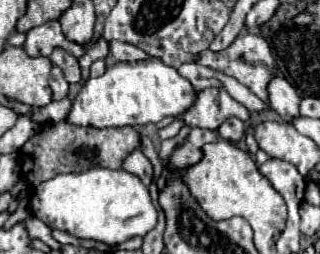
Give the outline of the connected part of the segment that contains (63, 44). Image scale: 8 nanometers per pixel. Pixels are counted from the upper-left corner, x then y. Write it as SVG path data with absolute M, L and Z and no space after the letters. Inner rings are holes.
M49 20L49 22L45 22L37 28L31 28L27 32L25 50L29 56L51 56L53 48L63 48L69 54L73 54L75 58L81 58L89 46L67 40L65 34L61 32L59 20Z

